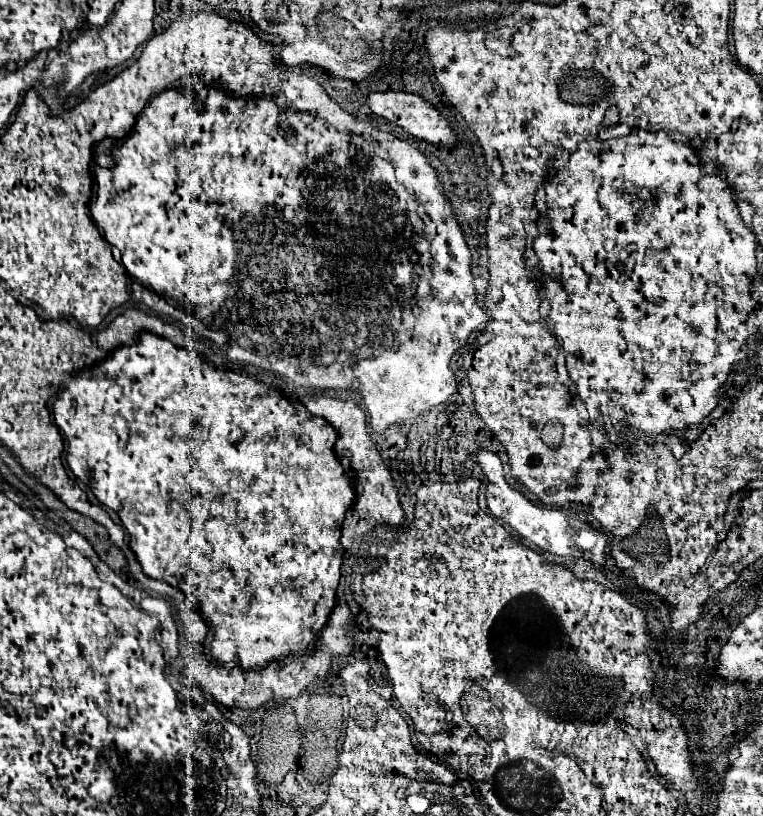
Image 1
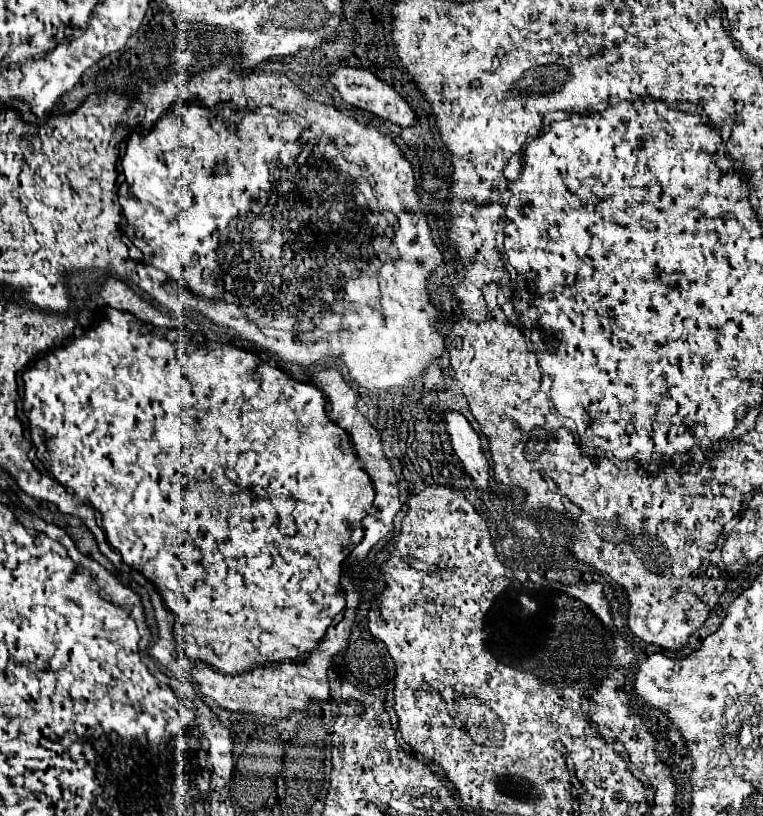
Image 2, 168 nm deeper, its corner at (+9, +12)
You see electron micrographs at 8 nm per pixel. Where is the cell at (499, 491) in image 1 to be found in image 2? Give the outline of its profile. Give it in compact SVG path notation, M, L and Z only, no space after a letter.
M444 413L446 429L452 439L452 447L460 457L464 469L472 475L476 487L486 495L496 495L490 489L490 465L480 447L480 437L462 413Z

